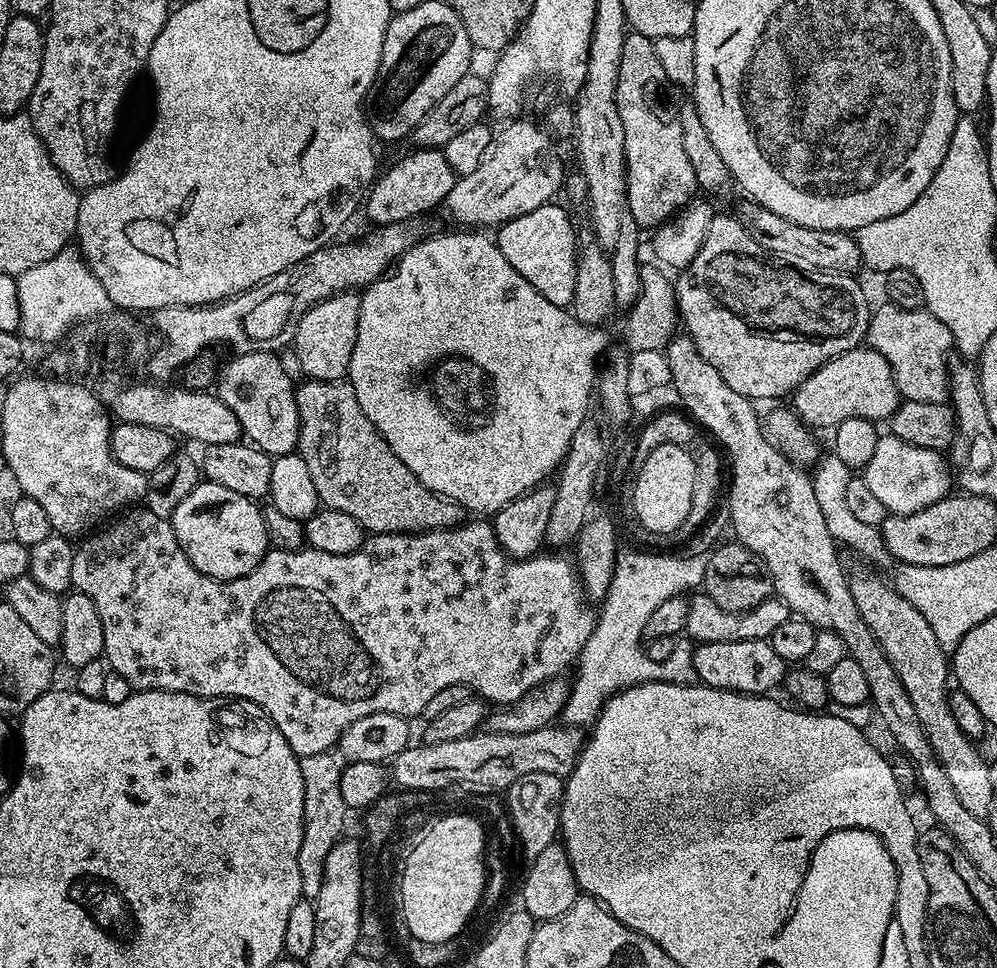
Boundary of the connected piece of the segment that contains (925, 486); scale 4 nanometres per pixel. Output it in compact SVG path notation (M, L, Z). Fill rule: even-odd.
M891 434L881 435L874 458L870 458L862 475L866 486L893 516L914 514L949 495L954 488L954 472L943 451L916 446Z

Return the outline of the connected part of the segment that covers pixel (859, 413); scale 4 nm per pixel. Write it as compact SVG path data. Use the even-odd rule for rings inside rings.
M867 346L851 348L840 356L836 356L830 362L826 362L810 378L806 378L796 388L790 397L791 407L794 409L800 421L807 424L813 430L819 428L835 429L836 425L846 422L846 418L866 418L873 422L887 421L896 412L896 407L902 402L898 386L894 382L894 374L890 370L890 362L878 354L878 350Z

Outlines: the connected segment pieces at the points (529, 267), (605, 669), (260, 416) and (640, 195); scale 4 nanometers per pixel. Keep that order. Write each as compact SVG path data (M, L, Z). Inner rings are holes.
M549 202L538 206L538 210L530 210L530 214L522 214L513 220L507 220L505 224L499 225L494 239L496 245L502 250L506 262L542 294L542 298L554 302L554 306L568 308L574 298L574 274L576 273L576 254L578 251L578 239L576 240L576 228L572 225L572 220L568 217L568 212L564 208L559 208L556 202Z
M668 550L651 551L617 555L608 595L602 601L602 608L599 607L596 626L580 652L580 659L574 668L576 677L571 677L570 680L566 706L562 713L565 725L595 724L606 701L624 688L650 682L697 683L694 651L691 647L677 646L670 658L654 662L649 658L642 641L645 639L644 627L646 622L650 622L650 614L654 614L654 610L662 606L662 602L672 596L691 593L703 585L707 555L671 556L673 553Z
M242 352L231 357L228 365L223 365L214 385L215 395L220 397L230 410L234 410L234 418L238 418L240 431L247 443L254 448L261 448L267 456L273 458L296 452L300 443L300 419L296 405L296 388L294 381L282 370L279 355L274 352Z
M629 31L622 42L622 62L618 66L618 82L616 83L616 101L618 102L618 114L622 114L622 134L626 134L626 174L628 175L628 203L627 215L634 218L634 222L644 230L655 230L666 223L672 216L697 195L696 179L694 178L694 166L690 166L690 158L686 155L686 142L682 138L682 122L680 121L681 101L676 100L677 89L668 83L668 75L662 62L658 58L656 41L646 38L642 34Z

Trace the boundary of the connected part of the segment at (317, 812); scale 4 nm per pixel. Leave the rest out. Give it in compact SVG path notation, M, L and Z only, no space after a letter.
M331 753L306 755L300 759L303 782L303 836L298 852L298 870L302 876L301 895L314 900L322 886L330 850L343 835L348 809L342 799L341 761Z

